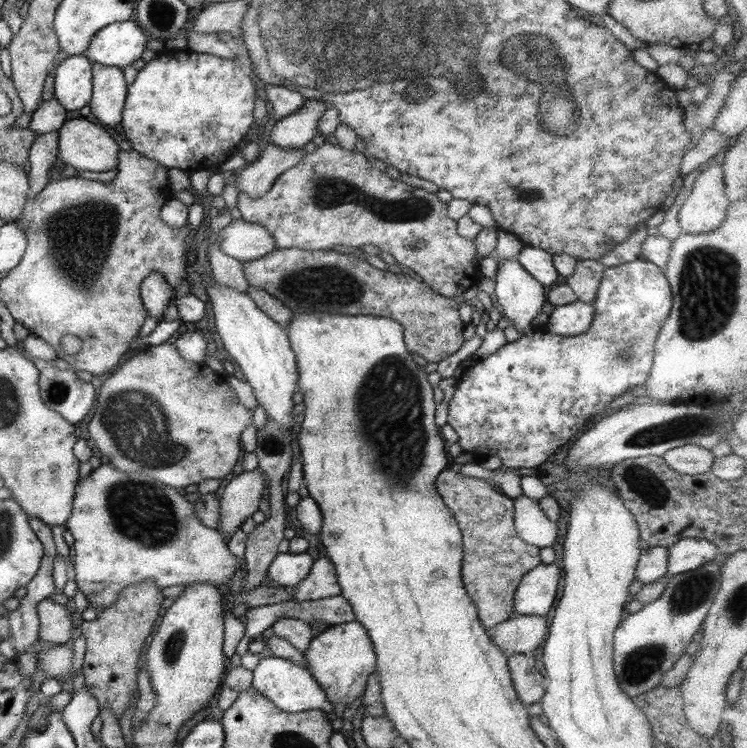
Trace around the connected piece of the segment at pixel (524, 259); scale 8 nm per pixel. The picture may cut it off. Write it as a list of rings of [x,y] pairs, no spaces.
[[[527,245],[520,251],[517,260],[542,286],[556,283],[559,274],[553,263],[553,255],[545,250]]]

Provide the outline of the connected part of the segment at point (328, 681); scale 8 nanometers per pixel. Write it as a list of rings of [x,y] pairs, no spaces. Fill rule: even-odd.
[[[356,620],[332,625],[324,632],[315,634],[303,653],[307,669],[334,705],[352,704],[364,695],[368,676],[377,670],[377,654],[367,630]]]

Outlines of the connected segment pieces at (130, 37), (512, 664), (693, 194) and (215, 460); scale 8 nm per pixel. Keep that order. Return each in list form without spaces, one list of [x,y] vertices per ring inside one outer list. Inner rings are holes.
[[[115,22],[99,30],[83,54],[91,62],[123,70],[141,58],[147,40],[148,35],[136,22]]]
[[[516,653],[506,661],[514,690],[521,702],[525,706],[540,702],[545,693],[546,678],[536,669],[536,660],[532,655]]]
[[[708,164],[695,178],[692,190],[678,211],[684,234],[702,234],[717,229],[729,205],[723,165]]]
[[[164,343],[156,346],[149,346],[134,358],[130,358],[122,367],[112,372],[110,378],[100,386],[100,394],[95,399],[96,411],[89,422],[88,430],[90,438],[94,440],[95,447],[110,459],[110,464],[124,473],[144,473],[149,477],[155,478],[158,482],[163,482],[166,486],[172,488],[185,488],[190,484],[199,484],[206,479],[223,479],[233,472],[233,467],[240,460],[242,445],[240,434],[253,424],[253,412],[246,406],[240,404],[236,392],[227,383],[223,374],[212,371],[208,366],[203,364],[194,364],[186,362],[180,358],[175,344]]]

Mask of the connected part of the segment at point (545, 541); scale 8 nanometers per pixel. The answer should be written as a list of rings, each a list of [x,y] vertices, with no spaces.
[[[522,495],[513,498],[513,505],[518,536],[540,549],[551,547],[558,536],[558,527],[544,514],[539,502]]]

